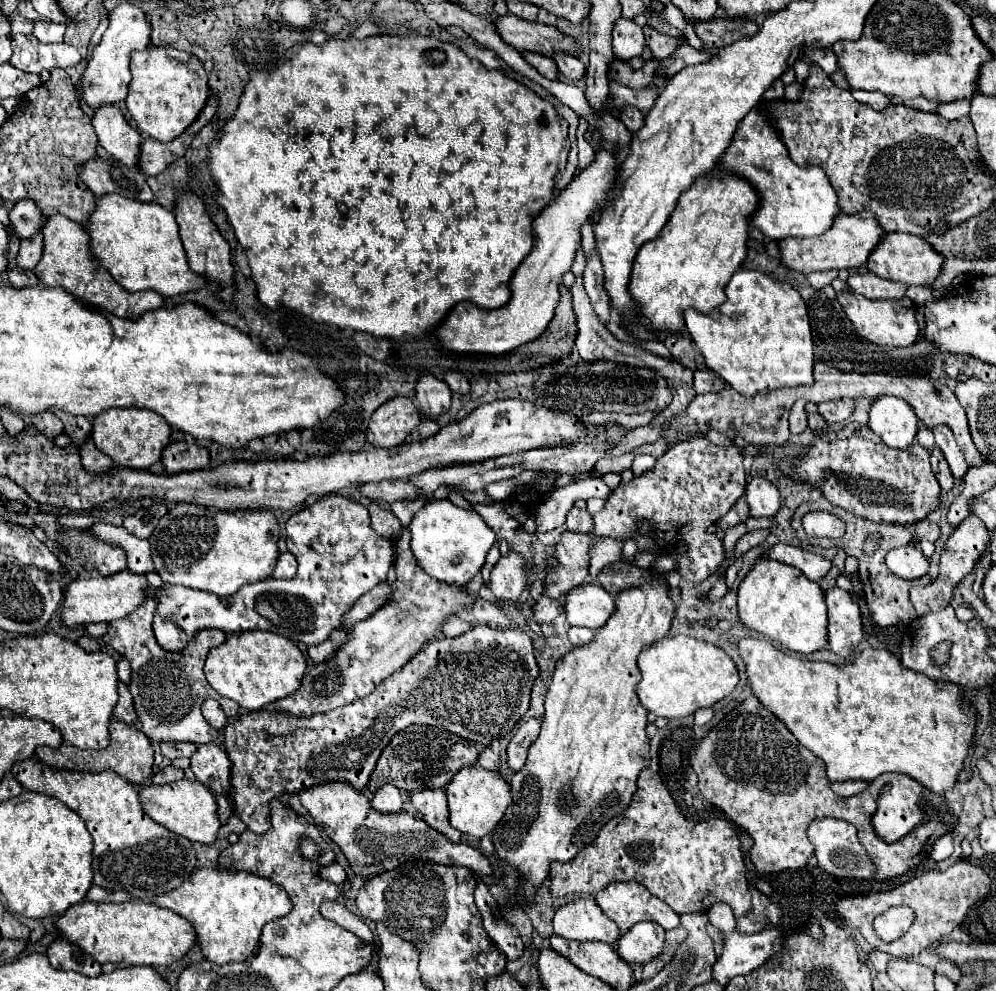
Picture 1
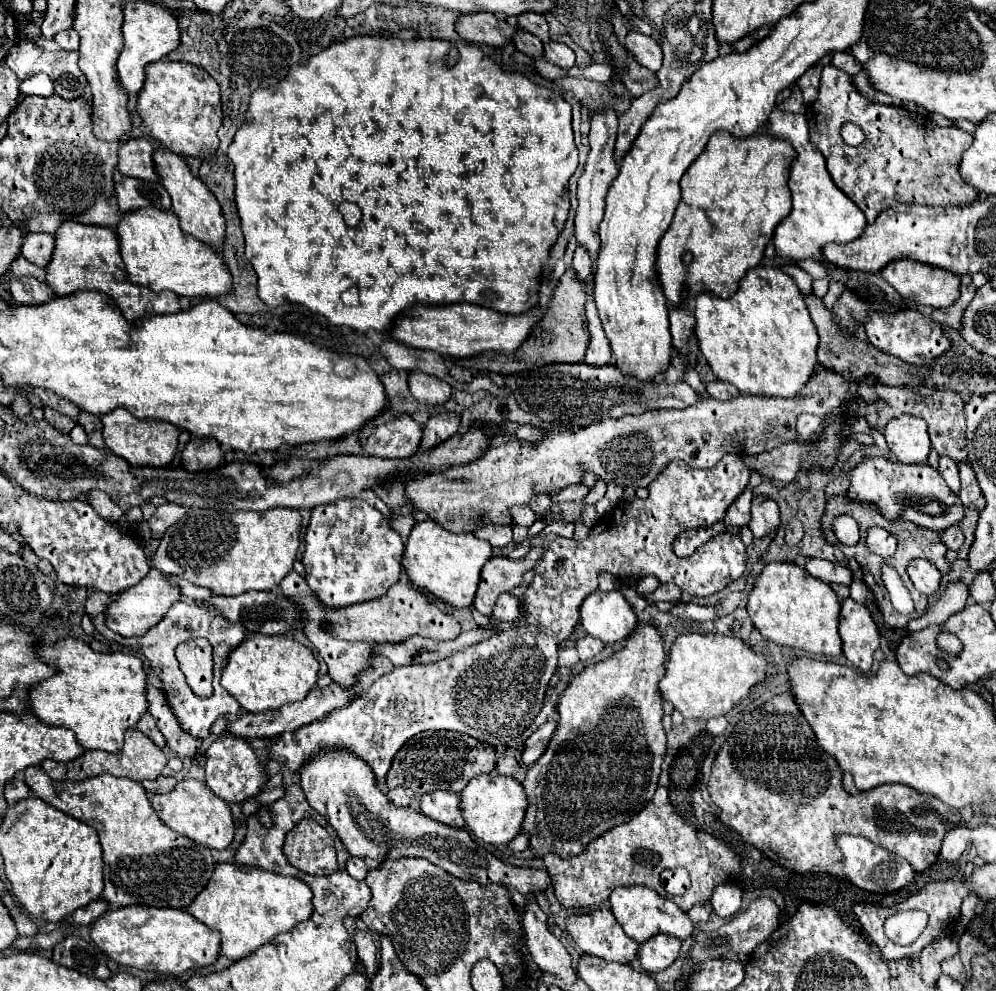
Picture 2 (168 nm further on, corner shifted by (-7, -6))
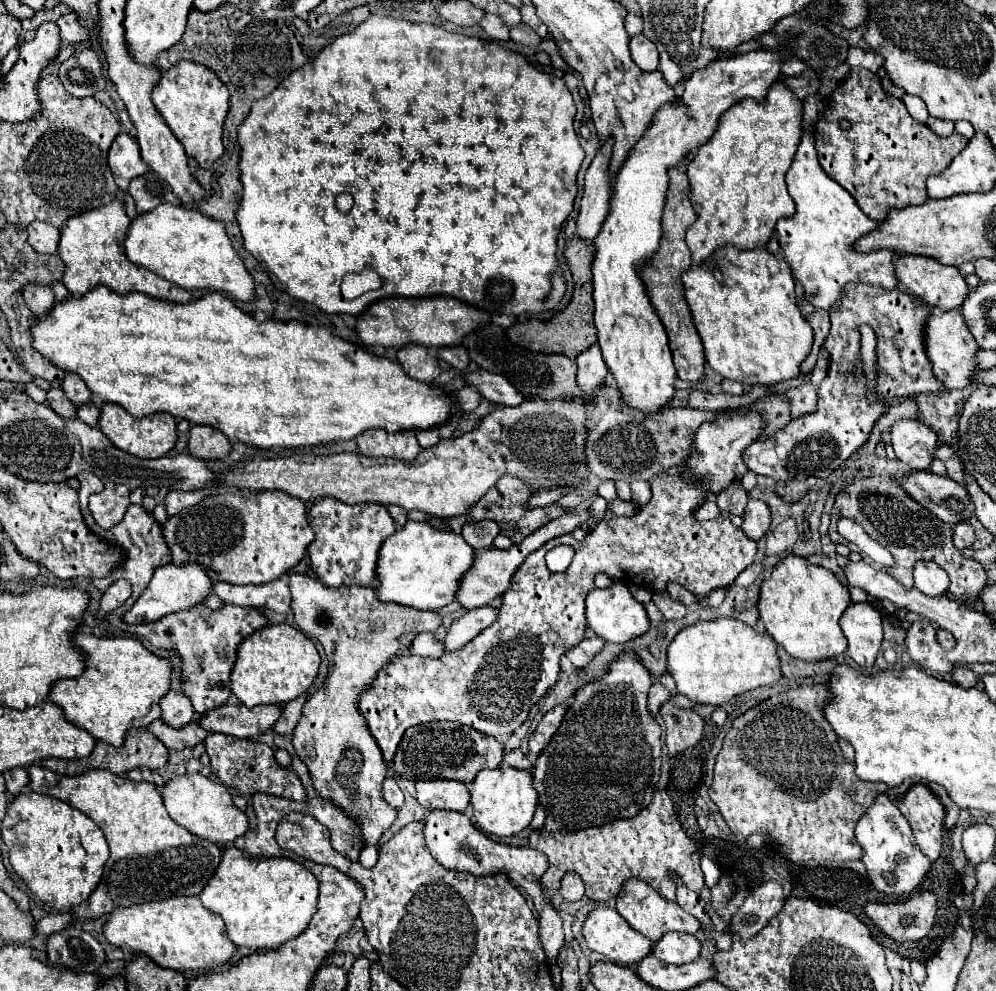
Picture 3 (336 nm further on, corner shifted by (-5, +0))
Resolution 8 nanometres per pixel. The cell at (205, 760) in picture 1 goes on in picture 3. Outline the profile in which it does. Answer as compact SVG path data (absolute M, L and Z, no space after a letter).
M210 733L204 739L206 753L210 757L212 773L228 785L232 791L242 793L242 795L256 795L256 793L270 793L276 797L284 799L294 799L294 801L306 801L306 789L300 783L298 775L290 767L280 767L274 759L274 751L266 743L256 743L252 745L246 739L236 739L236 737L226 737L222 733Z

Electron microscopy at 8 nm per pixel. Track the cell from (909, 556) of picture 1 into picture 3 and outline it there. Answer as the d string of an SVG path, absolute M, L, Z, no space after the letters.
M918 561L914 567L914 583L928 597L940 597L948 593L950 579L942 567L934 561Z

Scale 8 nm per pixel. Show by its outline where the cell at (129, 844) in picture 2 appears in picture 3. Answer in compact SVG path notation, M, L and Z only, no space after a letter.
M40 765L28 767L30 789L56 797L86 813L104 831L110 845L110 859L104 875L88 901L70 909L82 923L112 913L116 907L130 907L146 901L162 901L178 895L198 895L220 863L220 847L174 823L164 807L162 795L152 783L136 783L128 777L94 769L84 775L66 777Z

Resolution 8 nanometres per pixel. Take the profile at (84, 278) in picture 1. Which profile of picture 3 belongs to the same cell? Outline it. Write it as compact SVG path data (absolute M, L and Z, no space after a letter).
M114 199L108 205L102 205L98 209L90 209L82 215L70 217L62 229L60 229L60 245L58 253L62 261L66 263L66 271L62 277L64 287L72 293L72 297L80 297L94 289L96 285L106 285L114 289L116 293L130 293L130 291L142 291L156 299L166 299L174 303L188 303L190 293L156 273L132 263L124 253L124 239L126 231L130 227L130 219L124 211L124 203L120 199Z

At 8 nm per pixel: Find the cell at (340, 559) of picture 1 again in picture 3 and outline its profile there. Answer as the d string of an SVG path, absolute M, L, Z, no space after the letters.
M324 497L312 505L312 509L308 511L308 521L316 533L314 543L308 547L308 555L312 561L312 569L318 573L318 579L324 585L376 585L378 549L382 541L396 531L394 519L390 517L386 507L378 503L348 505L334 497Z

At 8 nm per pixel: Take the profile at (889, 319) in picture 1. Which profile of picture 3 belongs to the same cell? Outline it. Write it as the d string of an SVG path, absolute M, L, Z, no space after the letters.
M932 309L932 315L926 325L926 353L930 357L936 379L940 379L946 389L964 389L972 383L974 375L980 371L978 367L978 343L968 333L962 311L940 311Z

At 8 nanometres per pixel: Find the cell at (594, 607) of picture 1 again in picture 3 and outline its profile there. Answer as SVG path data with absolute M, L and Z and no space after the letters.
M614 583L608 589L592 589L586 597L586 619L588 627L602 639L610 643L626 643L648 631L650 621L644 605L640 605L624 583Z

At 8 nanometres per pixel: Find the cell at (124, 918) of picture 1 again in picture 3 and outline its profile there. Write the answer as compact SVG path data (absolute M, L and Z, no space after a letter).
M170 897L166 901L152 901L132 907L120 907L110 913L104 925L104 937L118 947L128 947L134 953L148 955L156 965L176 971L206 971L228 963L238 947L228 939L222 917L210 913L200 899Z

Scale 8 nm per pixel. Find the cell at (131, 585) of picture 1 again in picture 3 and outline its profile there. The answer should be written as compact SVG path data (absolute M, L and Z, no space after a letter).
M186 563L186 565L162 565L154 571L154 577L146 591L140 595L140 599L134 603L134 607L124 615L126 623L148 623L158 621L160 617L174 613L174 611L186 611L194 609L194 605L204 605L206 597L212 595L210 589L214 583L208 577L208 569L198 563Z

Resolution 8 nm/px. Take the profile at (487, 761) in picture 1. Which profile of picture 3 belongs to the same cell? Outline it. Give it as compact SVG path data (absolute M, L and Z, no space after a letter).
M514 749L510 753L504 755L504 761L510 765L510 767L516 767L516 769L532 769L532 763L528 761L528 757L520 751L520 749Z

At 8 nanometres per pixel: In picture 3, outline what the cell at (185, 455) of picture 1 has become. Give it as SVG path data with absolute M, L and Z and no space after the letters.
M194 425L190 427L188 435L190 435L188 451L192 457L198 457L198 459L206 459L206 461L224 459L232 449L224 433L208 425Z

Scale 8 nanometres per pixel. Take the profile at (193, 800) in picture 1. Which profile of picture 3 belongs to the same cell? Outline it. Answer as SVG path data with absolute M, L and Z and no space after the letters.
M186 773L186 775L170 779L162 787L162 797L164 797L164 805L170 817L178 825L186 827L190 833L202 839L208 839L220 847L232 845L236 837L242 837L248 831L248 817L244 811L240 811L234 805L230 789L224 787L220 781L214 781L200 773L194 773L194 775Z

